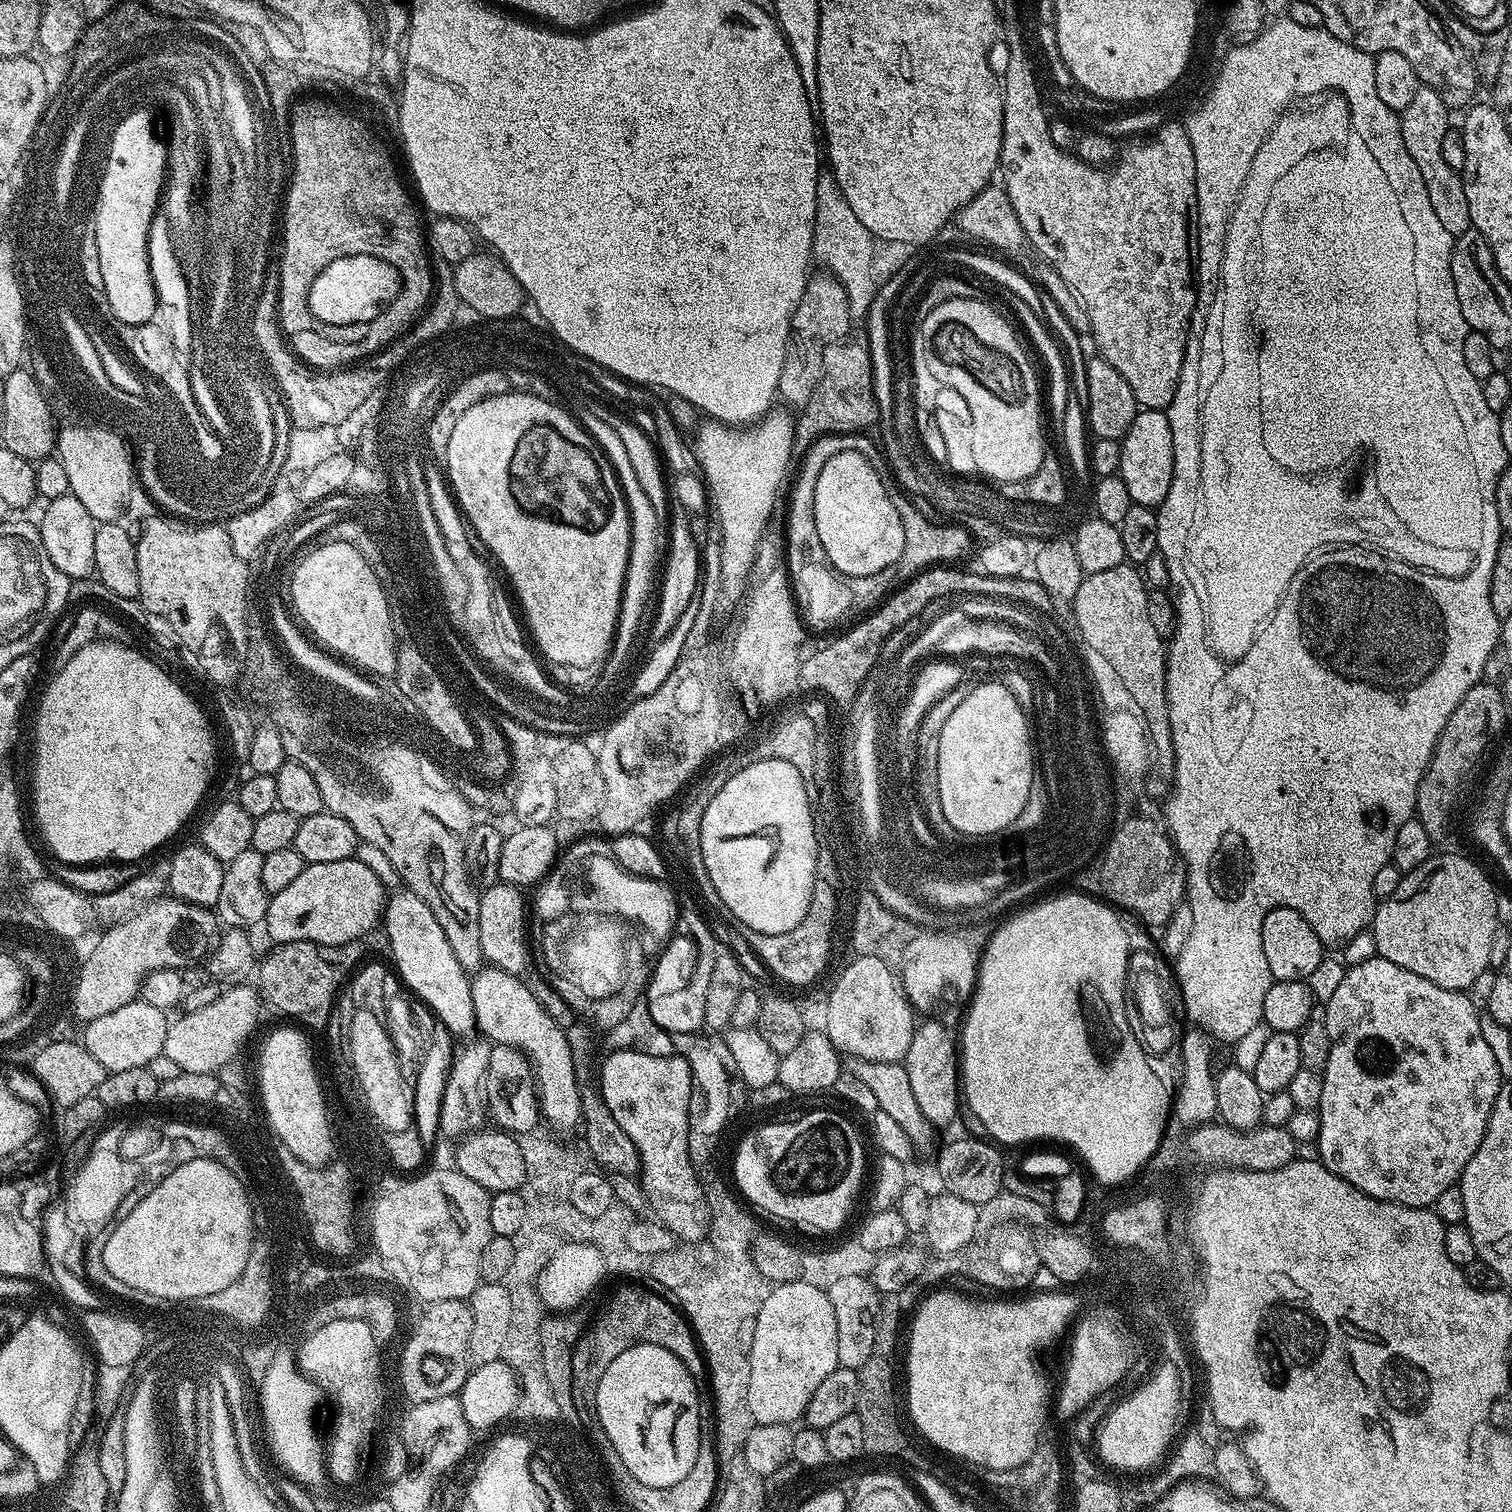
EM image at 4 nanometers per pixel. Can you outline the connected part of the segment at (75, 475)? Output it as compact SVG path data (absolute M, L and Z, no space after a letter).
M61 427L54 448L62 466L66 466L68 491L86 506L97 522L112 522L124 508L134 484L133 454L118 434L104 429L66 429Z

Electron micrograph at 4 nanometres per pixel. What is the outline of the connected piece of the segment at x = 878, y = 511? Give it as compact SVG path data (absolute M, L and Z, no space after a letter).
M857 452L834 454L834 458L830 458L830 462L826 466L822 466L820 482L814 490L814 518L818 526L818 538L822 538L822 546L828 555L828 563L833 568L837 568L840 572L845 572L847 576L873 576L879 572L888 572L889 569L899 562L899 556L903 552L902 521L898 516L898 512L894 510L894 502L890 502L888 490L889 485L886 483L885 477L878 475L874 470L874 466L870 462L866 462L866 458L862 458L862 454Z

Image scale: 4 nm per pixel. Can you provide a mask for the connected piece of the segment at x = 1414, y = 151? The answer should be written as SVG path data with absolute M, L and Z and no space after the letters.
M1427 86L1417 88L1410 106L1406 106L1406 110L1399 113L1402 142L1410 153L1410 158L1414 158L1414 163L1418 165L1422 182L1426 182L1426 194L1430 194L1430 206L1434 206L1438 222L1442 222L1442 226L1446 226L1446 230L1450 230L1450 234L1455 238L1472 228L1472 219L1461 173L1455 168L1446 166L1446 158L1442 158L1442 138L1446 138L1446 134L1450 131L1448 116L1450 109L1444 105L1439 94Z

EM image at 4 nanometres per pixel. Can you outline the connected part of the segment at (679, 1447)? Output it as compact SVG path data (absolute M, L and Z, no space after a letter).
M647 1342L635 1344L630 1350L618 1354L602 1382L598 1382L598 1394L594 1405L595 1419L604 1428L604 1433L622 1458L625 1468L638 1482L661 1488L674 1486L690 1474L694 1458L700 1449L700 1396L696 1393L698 1380L688 1373L688 1368L670 1350Z

